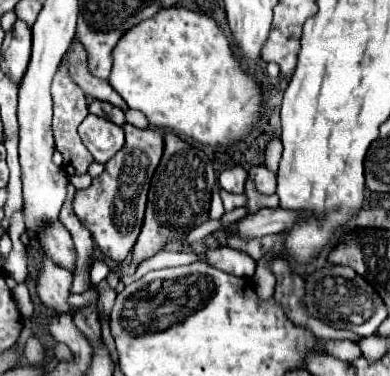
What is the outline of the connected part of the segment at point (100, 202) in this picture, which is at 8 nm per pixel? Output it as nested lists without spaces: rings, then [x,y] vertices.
[[[125,123],[123,129],[123,149],[105,165],[105,171],[93,179],[91,187],[81,189],[75,195],[75,213],[89,227],[93,241],[97,243],[101,253],[105,253],[113,261],[123,261],[141,233],[147,191],[163,153],[163,131],[137,129],[129,123]]]

